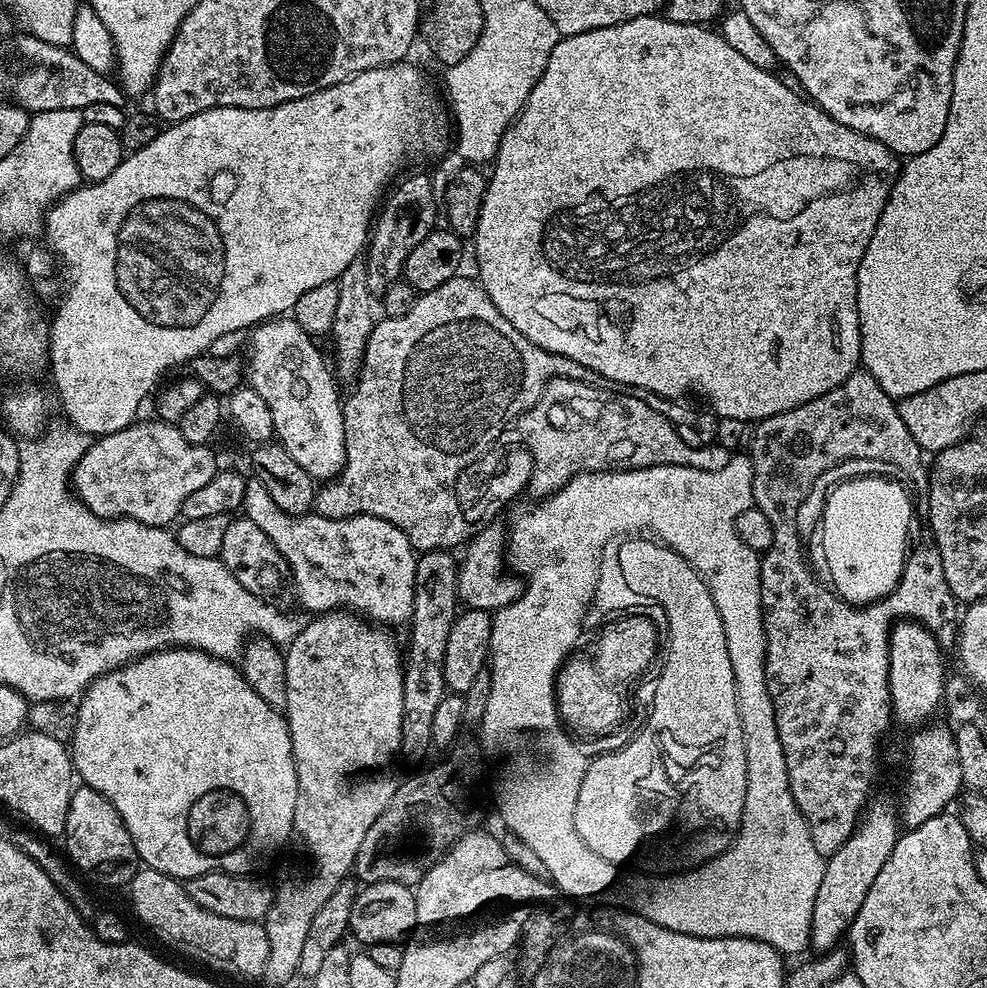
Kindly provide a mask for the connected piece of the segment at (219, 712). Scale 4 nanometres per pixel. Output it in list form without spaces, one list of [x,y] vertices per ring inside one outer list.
[[[161,648],[159,652],[149,652],[146,656],[139,656],[137,660],[131,660],[128,664],[123,664],[120,668],[114,669],[113,672],[103,672],[103,674],[95,680],[95,682],[84,689],[79,697],[80,709],[75,709],[76,729],[70,741],[70,755],[72,758],[72,767],[75,775],[80,776],[87,787],[98,790],[98,794],[102,794],[102,798],[106,798],[110,802],[110,806],[114,806],[114,810],[118,810],[118,814],[122,818],[122,822],[126,822],[126,830],[130,830],[130,838],[136,847],[136,855],[147,867],[158,870],[162,874],[174,877],[175,880],[186,882],[190,878],[194,878],[198,874],[206,874],[207,872],[238,872],[241,874],[251,873],[271,852],[276,852],[280,847],[289,843],[292,834],[292,823],[294,822],[294,810],[298,806],[298,778],[296,777],[296,759],[292,756],[292,743],[290,742],[290,730],[288,729],[287,719],[277,709],[272,708],[265,700],[258,698],[258,694],[254,694],[254,690],[250,686],[250,682],[246,682],[243,671],[239,667],[235,668],[235,663],[220,660],[217,656],[212,656],[209,652],[203,652],[197,648]]]

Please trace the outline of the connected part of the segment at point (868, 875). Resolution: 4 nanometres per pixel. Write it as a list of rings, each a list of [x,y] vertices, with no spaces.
[[[873,799],[865,807],[855,830],[850,834],[838,850],[824,861],[822,882],[818,886],[818,898],[814,898],[814,914],[810,926],[810,944],[821,954],[828,954],[836,948],[835,944],[845,939],[848,927],[854,922],[858,910],[862,910],[862,902],[870,890],[874,878],[882,866],[886,866],[886,858],[890,858],[890,850],[894,850],[896,840],[902,834],[902,824],[898,819],[898,808],[888,800]]]

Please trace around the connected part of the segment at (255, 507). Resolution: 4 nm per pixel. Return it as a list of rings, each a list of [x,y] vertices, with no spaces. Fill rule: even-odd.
[[[255,478],[248,480],[242,512],[247,520],[258,526],[258,530],[262,530],[262,534],[266,534],[266,538],[270,538],[270,542],[274,542],[274,546],[278,546],[282,558],[288,563],[291,583],[296,583],[296,596],[308,614],[347,610],[380,626],[407,625],[411,621],[418,553],[412,547],[410,538],[406,538],[394,522],[366,515],[347,516],[341,520],[315,514],[291,516],[275,504],[266,486]]]

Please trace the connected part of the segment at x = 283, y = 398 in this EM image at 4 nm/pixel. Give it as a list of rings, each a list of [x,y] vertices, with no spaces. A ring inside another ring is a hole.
[[[273,318],[251,329],[246,340],[246,380],[251,388],[262,394],[270,414],[274,414],[275,439],[284,445],[286,454],[306,470],[316,482],[331,482],[344,469],[346,446],[344,445],[344,405],[342,392],[336,389],[333,369],[324,361],[315,339],[309,336],[295,318]]]

